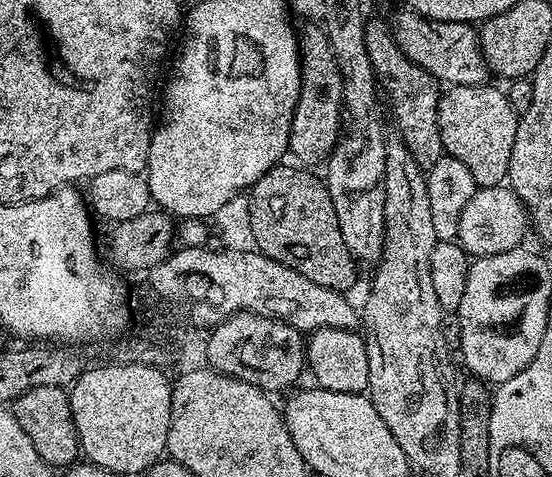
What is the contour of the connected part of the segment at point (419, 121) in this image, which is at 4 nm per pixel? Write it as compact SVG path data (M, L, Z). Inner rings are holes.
M373 18L367 19L364 42L368 50L368 58L374 67L377 83L380 85L384 96L384 91L386 91L386 96L390 99L390 108L394 111L394 124L398 127L395 128L397 135L401 136L402 141L408 146L408 150L412 150L412 154L419 166L424 170L429 170L444 154L442 139L440 138L440 126L438 125L439 81L435 80L432 74L428 74L428 70L424 70L416 62L412 62L411 58L405 56L404 50L400 48L395 40L389 23L386 22L385 24L384 21L373 20Z

